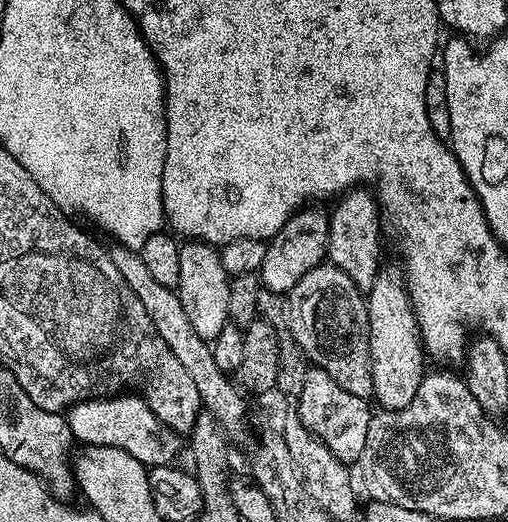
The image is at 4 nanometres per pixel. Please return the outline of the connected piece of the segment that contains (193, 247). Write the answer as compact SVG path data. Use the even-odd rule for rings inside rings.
M186 241L180 246L180 281L176 292L192 326L207 341L217 339L218 334L230 322L228 313L228 289L232 276L224 269L219 248L201 241Z

